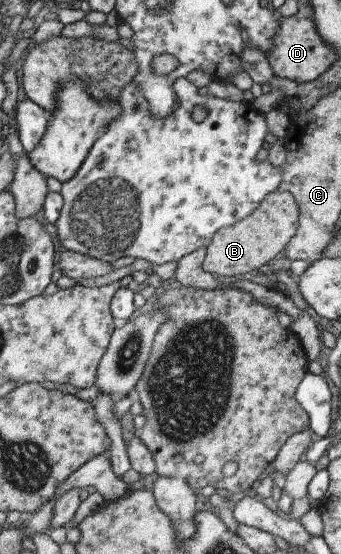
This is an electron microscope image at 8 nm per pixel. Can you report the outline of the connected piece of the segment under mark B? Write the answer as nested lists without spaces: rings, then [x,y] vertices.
[[[281,190],[270,192],[249,216],[215,232],[206,246],[203,270],[210,275],[239,276],[239,273],[259,269],[285,249],[295,236],[298,214],[298,204],[290,192]]]

